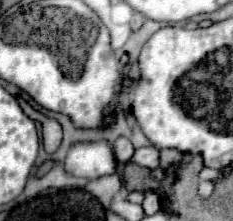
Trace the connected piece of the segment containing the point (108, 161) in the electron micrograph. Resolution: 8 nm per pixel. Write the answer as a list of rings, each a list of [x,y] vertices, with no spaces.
[[[75,142],[65,158],[65,170],[77,178],[101,178],[115,174],[115,154],[109,142]]]

